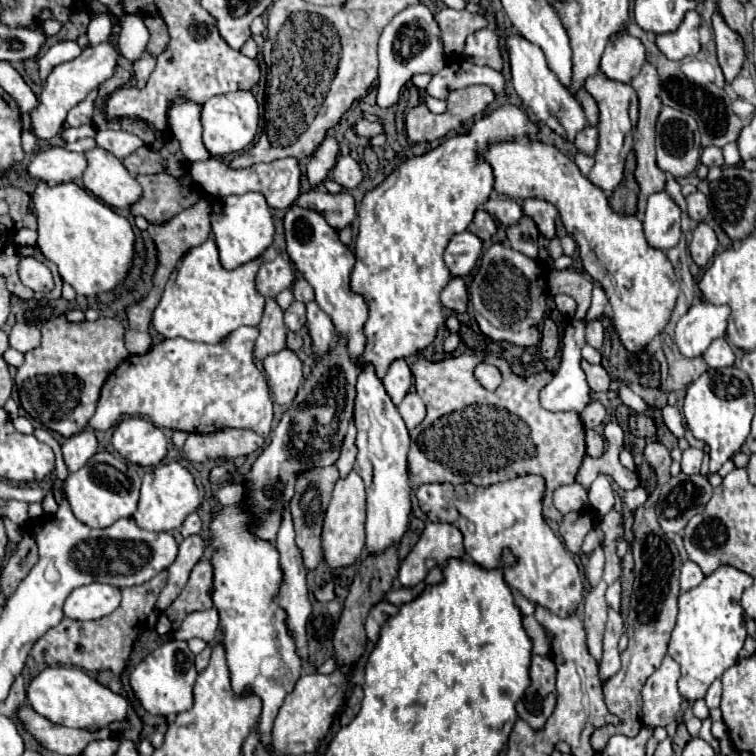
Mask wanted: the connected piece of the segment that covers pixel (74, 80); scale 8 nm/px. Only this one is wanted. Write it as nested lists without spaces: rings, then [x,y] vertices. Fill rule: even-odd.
[[[115,22],[113,24],[113,32],[111,32],[111,38],[107,42],[101,42],[97,46],[87,46],[81,56],[77,56],[75,60],[71,62],[65,62],[65,64],[59,64],[53,68],[53,72],[49,74],[47,82],[45,82],[45,88],[41,92],[41,98],[39,98],[39,106],[31,112],[31,118],[33,118],[33,132],[43,138],[43,140],[49,140],[53,136],[57,136],[57,132],[61,130],[63,122],[65,122],[65,116],[67,112],[77,106],[81,100],[85,100],[85,96],[99,88],[105,80],[109,80],[113,74],[115,74],[115,68],[117,68],[117,60],[119,60],[119,52],[117,52],[117,46],[113,44],[119,36],[119,30],[121,30],[121,24]]]

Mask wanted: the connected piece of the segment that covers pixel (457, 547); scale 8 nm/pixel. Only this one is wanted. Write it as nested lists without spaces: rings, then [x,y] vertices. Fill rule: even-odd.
[[[429,522],[413,546],[409,556],[401,562],[399,584],[403,588],[413,588],[425,580],[425,576],[435,566],[443,566],[451,558],[463,558],[463,534],[451,524]]]

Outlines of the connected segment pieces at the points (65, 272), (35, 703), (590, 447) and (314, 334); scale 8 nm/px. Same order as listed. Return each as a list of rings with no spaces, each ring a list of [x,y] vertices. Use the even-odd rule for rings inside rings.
[[[37,182],[31,200],[39,226],[37,246],[45,258],[57,264],[61,278],[69,282],[77,294],[93,296],[97,292],[113,290],[123,280],[131,268],[135,242],[135,234],[127,218],[119,216],[105,202],[97,200],[75,182],[55,186]]]
[[[67,666],[45,668],[39,676],[35,676],[27,688],[27,700],[33,710],[47,720],[69,728],[85,728],[91,732],[95,732],[97,728],[105,728],[111,722],[125,720],[127,716],[127,700],[123,696],[101,686],[87,672]]]
[[[587,430],[587,454],[593,458],[603,454],[603,436],[597,430]]]
[[[317,302],[307,304],[307,328],[309,328],[311,340],[313,340],[315,358],[319,358],[329,350],[329,344],[335,338],[335,326],[333,326],[329,314],[325,314]]]

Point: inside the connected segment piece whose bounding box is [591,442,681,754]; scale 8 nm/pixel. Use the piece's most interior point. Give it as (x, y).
(653, 611)

